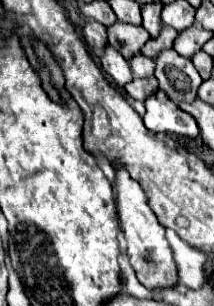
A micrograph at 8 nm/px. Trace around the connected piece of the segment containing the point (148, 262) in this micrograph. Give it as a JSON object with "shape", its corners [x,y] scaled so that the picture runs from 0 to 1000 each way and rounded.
{"shape":[[[542,542],[542,634],[551,634],[542,673],[551,673],[561,739],[570,739],[570,758],[589,778],[589,830],[636,889],[636,908],[692,948],[822,935],[832,928],[832,869],[813,856],[804,810],[776,784],[766,739],[738,725],[729,699],[710,693],[710,680],[692,667],[692,641],[645,608],[645,595],[617,588],[607,569],[589,556],[561,556],[551,542]]]}

